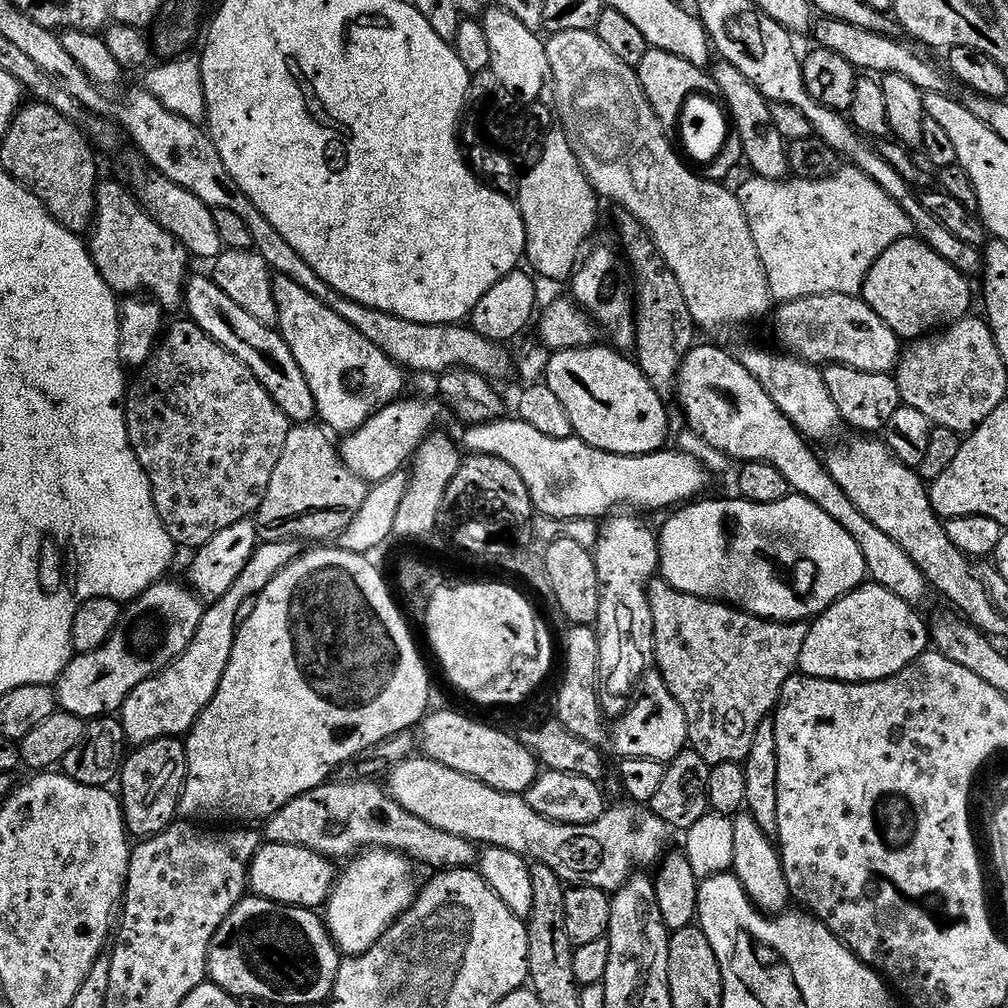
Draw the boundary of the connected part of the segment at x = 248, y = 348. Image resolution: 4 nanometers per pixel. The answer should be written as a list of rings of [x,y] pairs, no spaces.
[[[193,275],[189,279],[186,291],[187,315],[193,324],[197,324],[210,338],[223,341],[224,336],[229,336],[226,340],[226,347],[233,352],[252,373],[264,383],[265,388],[277,390],[281,401],[288,400],[291,396],[297,396],[300,400],[307,401],[308,382],[305,380],[290,346],[280,337],[279,331],[275,327],[267,328],[256,316],[251,316],[249,309],[245,305],[234,302],[220,289],[212,278],[207,275]]]

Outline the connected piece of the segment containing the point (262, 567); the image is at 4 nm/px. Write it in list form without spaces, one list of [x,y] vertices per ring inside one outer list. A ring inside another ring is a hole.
[[[261,543],[256,549],[256,553],[250,558],[246,570],[234,582],[232,590],[225,594],[221,600],[215,601],[211,606],[205,607],[204,617],[198,626],[198,634],[190,642],[190,646],[176,661],[163,672],[159,672],[154,678],[150,678],[147,685],[142,688],[136,688],[126,698],[124,707],[118,713],[118,719],[124,723],[124,736],[132,746],[143,746],[153,744],[156,740],[167,740],[169,738],[180,738],[191,732],[193,721],[187,720],[184,716],[198,717],[206,710],[208,703],[214,698],[218,686],[222,682],[222,674],[226,674],[226,666],[230,662],[230,654],[234,650],[236,641],[236,629],[238,627],[238,616],[236,620],[236,611],[240,608],[240,603],[249,596],[255,597],[267,586],[267,584],[277,576],[277,574],[294,559],[294,551],[288,544],[264,544]],[[164,711],[169,712],[169,716],[164,716]]]

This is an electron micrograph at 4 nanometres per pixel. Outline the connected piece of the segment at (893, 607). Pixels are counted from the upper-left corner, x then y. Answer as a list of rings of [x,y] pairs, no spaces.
[[[883,586],[861,587],[838,603],[832,605],[821,616],[811,621],[804,634],[804,645],[800,651],[798,668],[805,677],[814,680],[831,680],[837,684],[869,684],[885,680],[910,666],[930,648],[930,628],[919,616],[917,609],[895,596]]]

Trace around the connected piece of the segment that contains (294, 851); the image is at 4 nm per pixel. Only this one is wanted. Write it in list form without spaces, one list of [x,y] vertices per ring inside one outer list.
[[[265,843],[250,860],[250,888],[257,897],[276,906],[299,906],[309,910],[315,904],[323,905],[333,889],[334,875],[327,855],[319,856],[319,851],[285,844]]]

